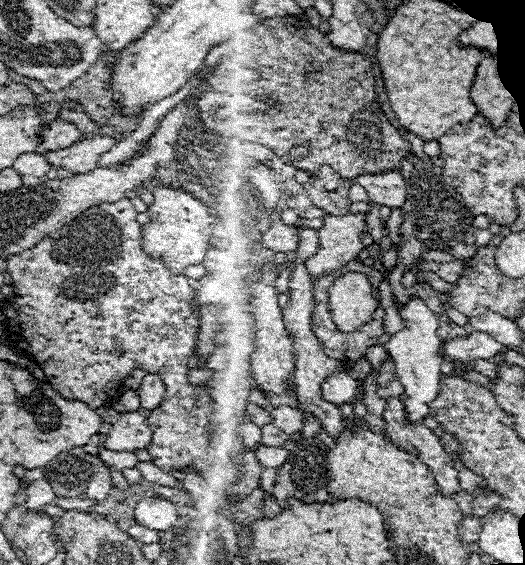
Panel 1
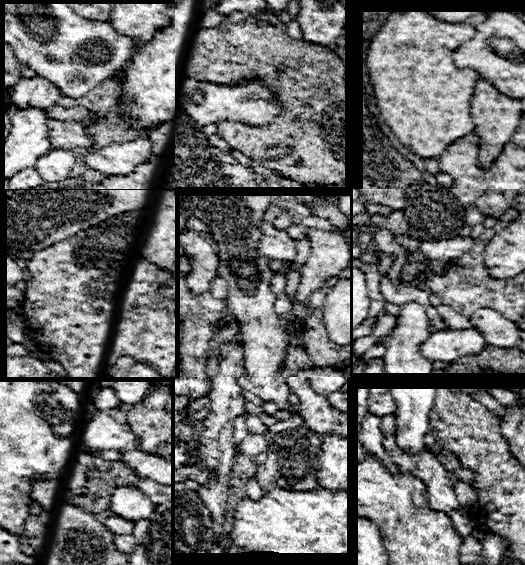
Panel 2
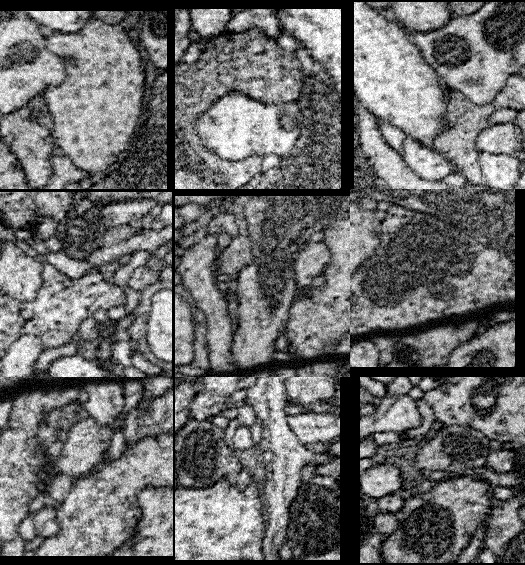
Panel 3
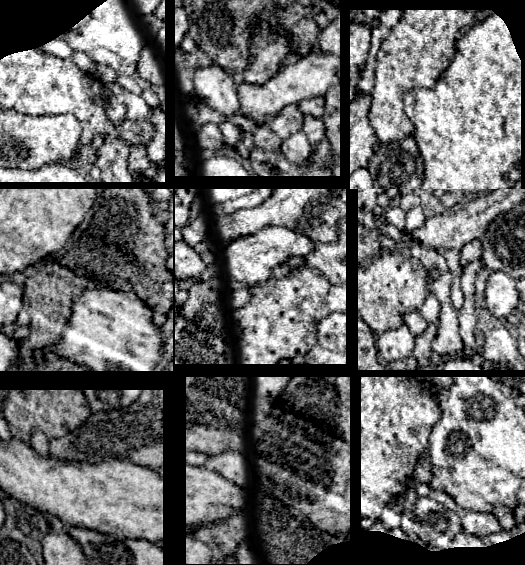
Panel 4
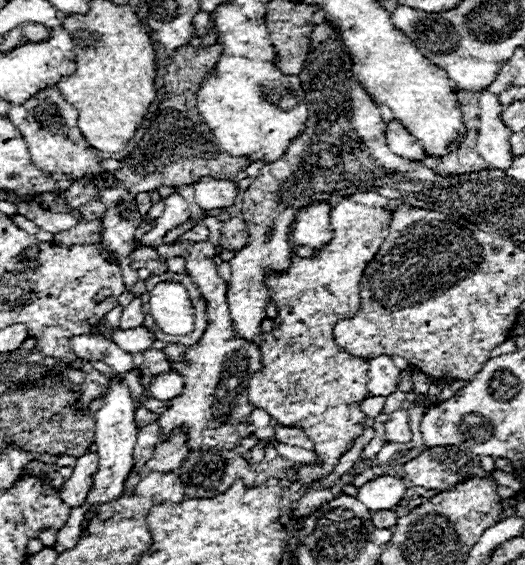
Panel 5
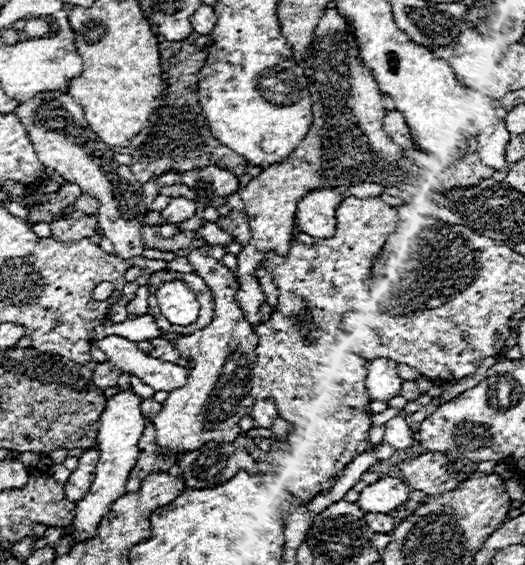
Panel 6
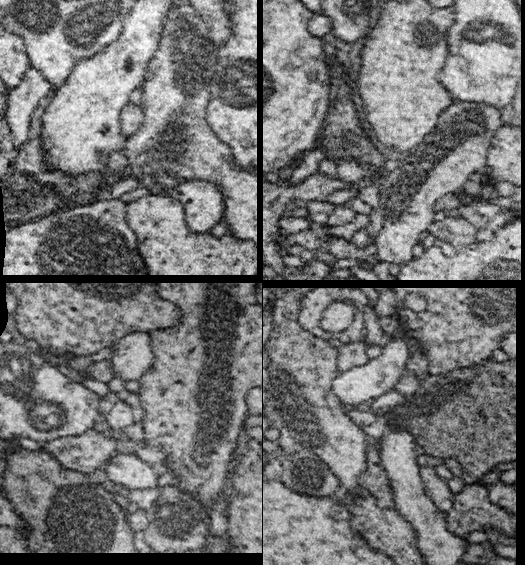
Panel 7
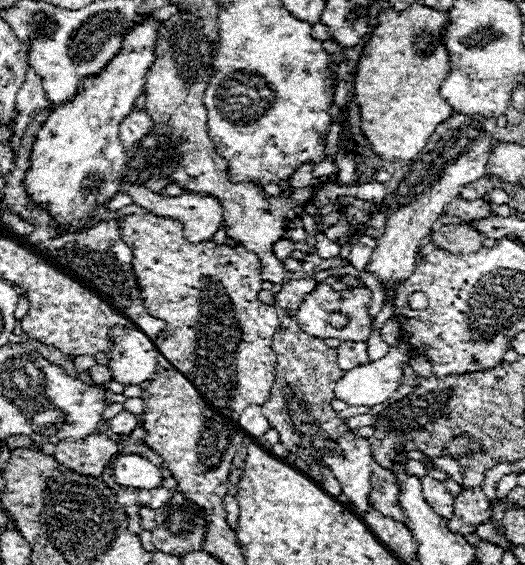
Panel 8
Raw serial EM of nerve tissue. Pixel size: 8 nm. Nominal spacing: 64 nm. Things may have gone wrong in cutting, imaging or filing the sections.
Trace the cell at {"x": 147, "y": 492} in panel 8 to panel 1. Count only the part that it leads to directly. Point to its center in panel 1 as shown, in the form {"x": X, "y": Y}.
{"x": 146, "y": 537}

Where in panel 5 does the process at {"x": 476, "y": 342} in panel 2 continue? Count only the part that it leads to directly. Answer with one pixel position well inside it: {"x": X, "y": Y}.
{"x": 88, "y": 347}

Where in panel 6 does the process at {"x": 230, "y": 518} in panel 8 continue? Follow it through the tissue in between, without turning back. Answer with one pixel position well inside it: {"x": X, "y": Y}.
{"x": 304, "y": 559}

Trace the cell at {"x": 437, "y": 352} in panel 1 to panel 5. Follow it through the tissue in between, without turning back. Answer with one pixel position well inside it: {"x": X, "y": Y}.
{"x": 114, "y": 426}

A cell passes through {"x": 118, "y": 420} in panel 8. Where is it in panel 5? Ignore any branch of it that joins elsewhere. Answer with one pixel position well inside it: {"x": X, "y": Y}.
{"x": 396, "y": 430}

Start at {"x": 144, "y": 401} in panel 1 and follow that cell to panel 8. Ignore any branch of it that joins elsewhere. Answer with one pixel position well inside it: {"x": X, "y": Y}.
{"x": 133, "y": 361}

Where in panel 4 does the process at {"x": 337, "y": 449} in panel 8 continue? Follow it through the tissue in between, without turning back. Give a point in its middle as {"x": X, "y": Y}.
{"x": 312, "y": 199}

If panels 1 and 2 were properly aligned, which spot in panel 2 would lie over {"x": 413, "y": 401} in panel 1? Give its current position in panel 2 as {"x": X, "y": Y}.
{"x": 409, "y": 416}

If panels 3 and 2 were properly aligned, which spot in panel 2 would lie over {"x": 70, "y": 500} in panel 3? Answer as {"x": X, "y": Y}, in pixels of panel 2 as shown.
{"x": 447, "y": 534}

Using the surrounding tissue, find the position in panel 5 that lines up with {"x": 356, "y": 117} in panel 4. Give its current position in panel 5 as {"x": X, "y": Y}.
{"x": 146, "y": 457}

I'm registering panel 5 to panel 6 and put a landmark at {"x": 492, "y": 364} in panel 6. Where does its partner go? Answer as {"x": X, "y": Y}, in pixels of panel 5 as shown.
{"x": 495, "y": 358}

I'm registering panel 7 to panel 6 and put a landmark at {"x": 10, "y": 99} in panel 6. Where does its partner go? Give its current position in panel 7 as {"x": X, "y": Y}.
{"x": 513, "y": 102}

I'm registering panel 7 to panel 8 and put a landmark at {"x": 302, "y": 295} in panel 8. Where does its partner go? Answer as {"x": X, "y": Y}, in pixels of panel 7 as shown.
{"x": 299, "y": 293}

